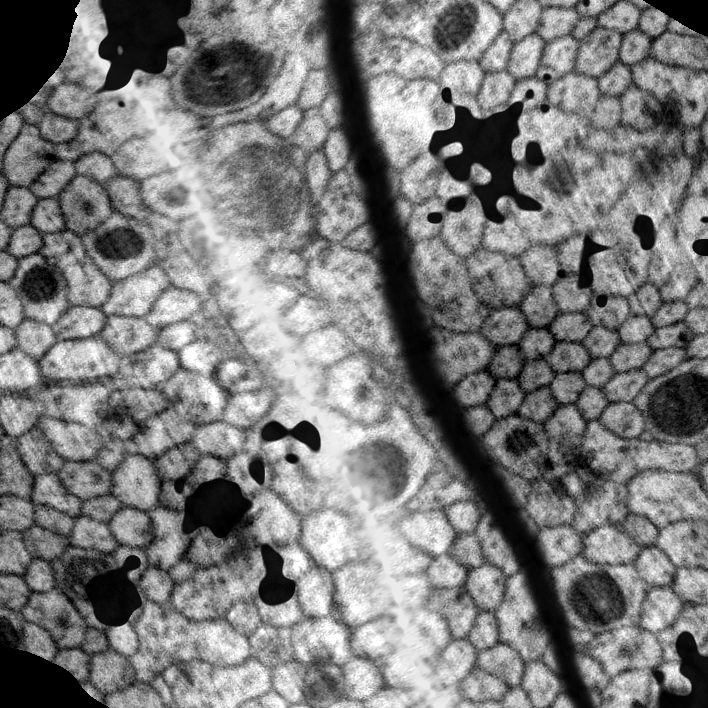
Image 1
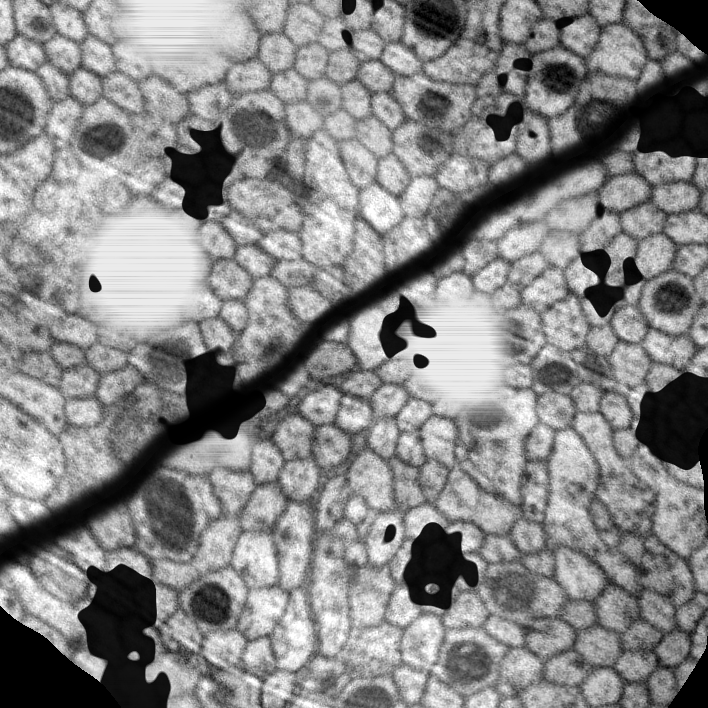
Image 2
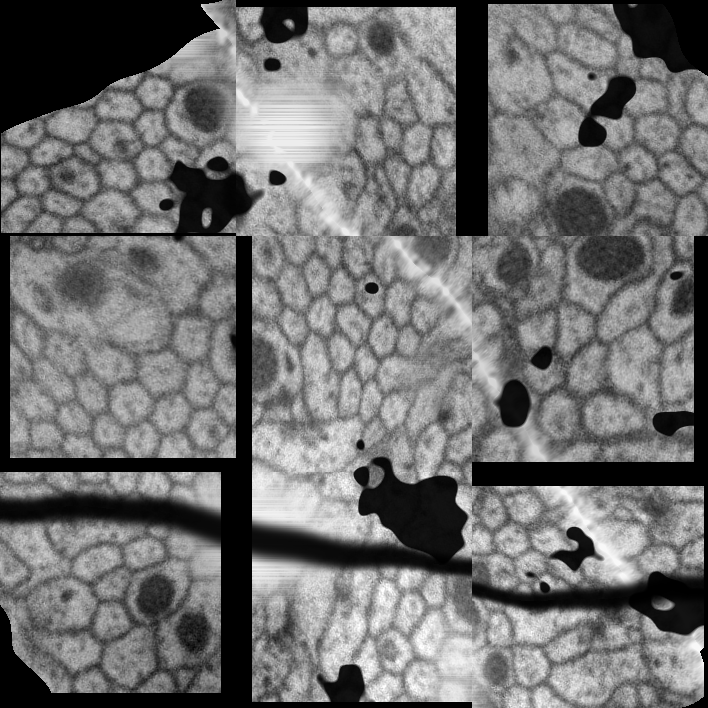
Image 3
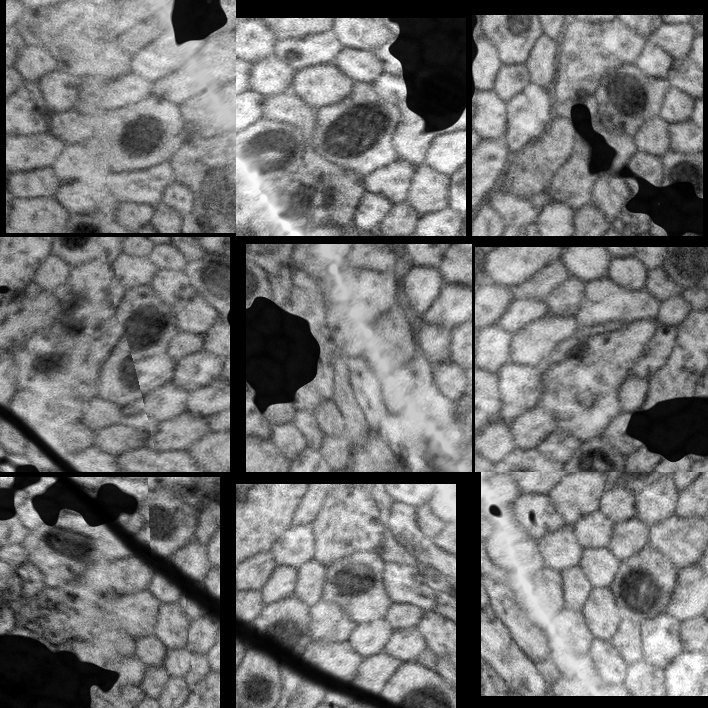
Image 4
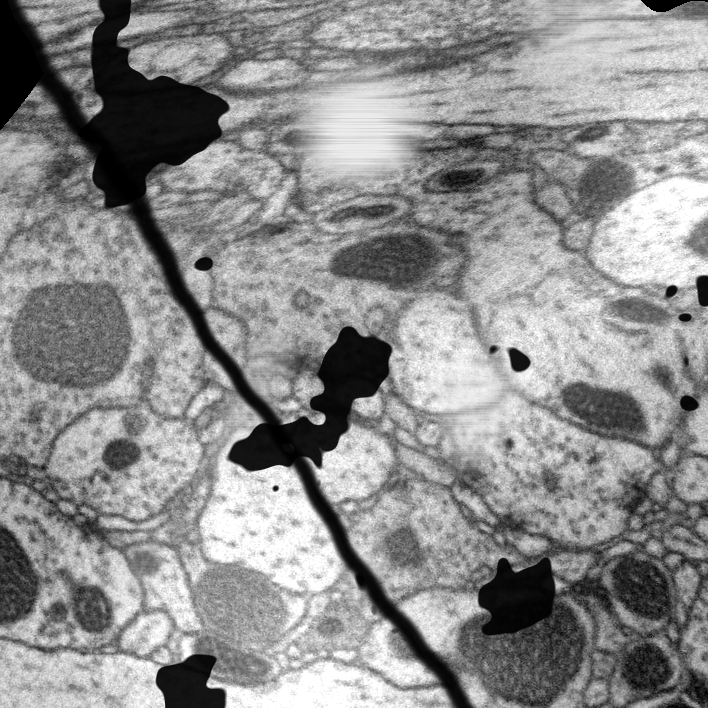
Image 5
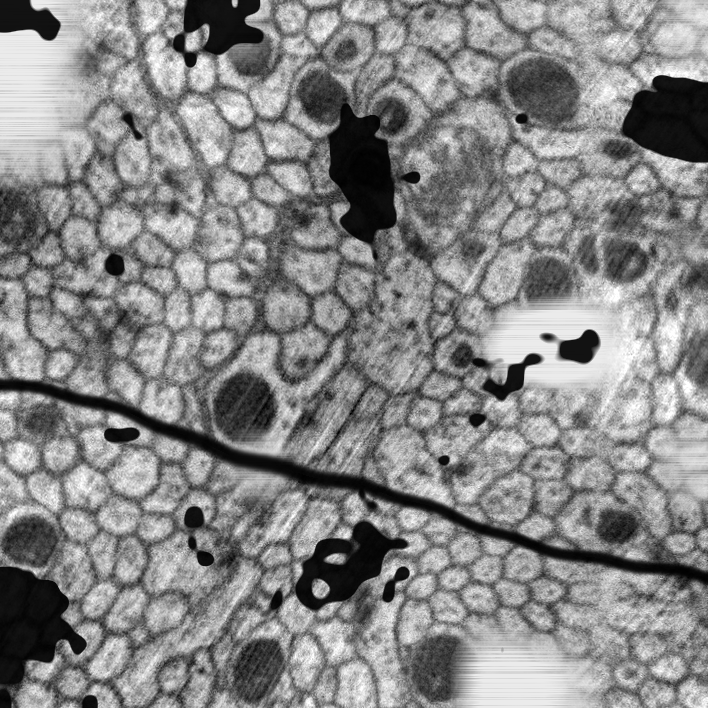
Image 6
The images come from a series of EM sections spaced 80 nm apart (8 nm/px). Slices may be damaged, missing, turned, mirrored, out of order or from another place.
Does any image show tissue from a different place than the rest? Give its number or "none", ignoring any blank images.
5

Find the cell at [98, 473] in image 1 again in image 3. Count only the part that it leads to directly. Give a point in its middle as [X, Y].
[661, 560]

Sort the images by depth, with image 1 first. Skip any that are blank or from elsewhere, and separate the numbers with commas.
1, 6, 4, 2, 3

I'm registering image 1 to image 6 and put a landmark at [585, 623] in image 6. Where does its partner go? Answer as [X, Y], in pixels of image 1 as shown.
[690, 277]

